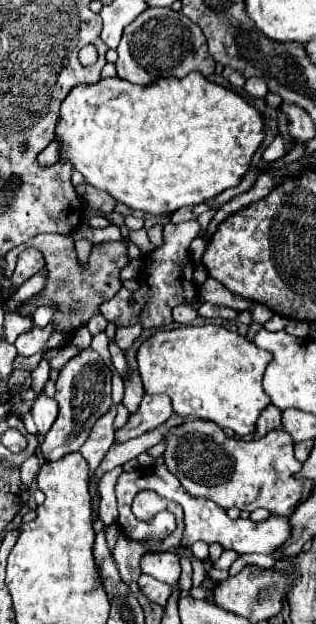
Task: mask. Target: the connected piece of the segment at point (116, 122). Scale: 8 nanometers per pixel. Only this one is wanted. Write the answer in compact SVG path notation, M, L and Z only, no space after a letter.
M189 72L183 78L159 78L157 82L147 84L147 86L131 84L127 80L121 80L121 78L113 76L113 78L101 80L101 82L93 84L93 86L77 86L77 88L73 88L69 92L69 96L61 104L61 118L59 118L59 124L57 124L57 140L63 144L61 160L71 162L85 176L85 180L91 186L109 192L117 202L127 204L131 210L143 210L147 214L171 214L171 212L179 210L181 206L201 204L205 200L215 198L223 190L237 186L243 180L245 172L249 170L253 154L257 152L257 148L265 140L265 122L263 122L261 112L255 106L247 104L233 90L227 90L227 88L223 88L219 84L209 82L201 72Z

